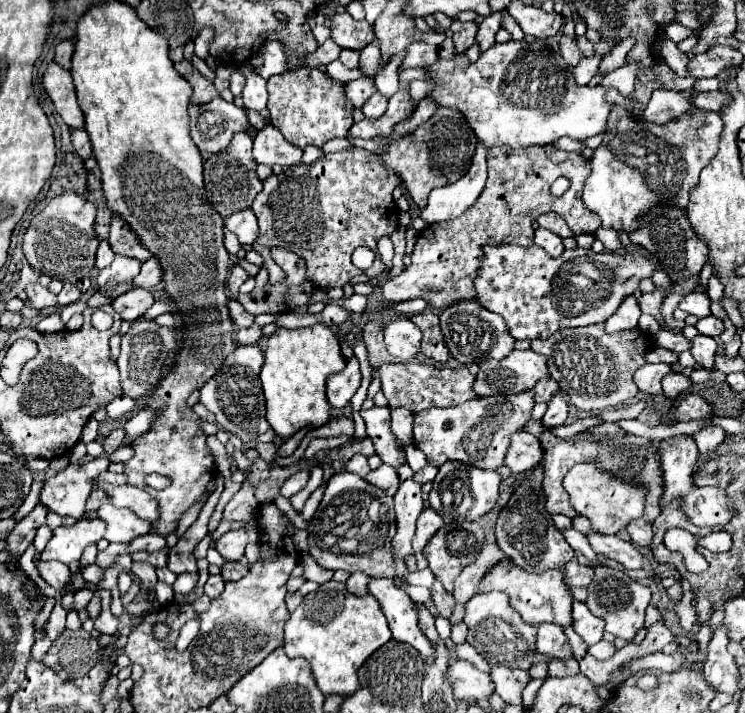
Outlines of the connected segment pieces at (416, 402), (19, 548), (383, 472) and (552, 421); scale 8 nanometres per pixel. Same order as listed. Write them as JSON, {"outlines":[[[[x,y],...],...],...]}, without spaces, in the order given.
{"outlines":[[[[383,362],[375,368],[375,374],[381,378],[381,390],[389,400],[389,406],[407,406],[409,410],[421,410],[427,406],[459,406],[475,398],[471,382],[475,376],[467,368],[437,368],[423,362]]],[[[37,504],[37,506],[31,510],[31,514],[29,514],[23,522],[19,522],[19,524],[13,528],[13,532],[7,536],[7,550],[9,550],[11,556],[13,556],[13,560],[7,562],[9,568],[15,566],[15,558],[17,558],[19,554],[23,554],[25,548],[33,542],[37,528],[39,528],[41,524],[45,524],[45,516],[47,516],[47,508],[45,508],[43,504]]],[[[379,466],[377,470],[371,470],[365,480],[377,488],[381,488],[387,496],[395,496],[397,488],[399,488],[399,476],[395,472],[395,468],[391,466]]],[[[557,392],[555,398],[549,400],[549,408],[547,408],[545,416],[543,416],[543,426],[545,428],[555,428],[555,426],[565,424],[567,414],[569,414],[567,398],[563,396],[563,392]]]]}

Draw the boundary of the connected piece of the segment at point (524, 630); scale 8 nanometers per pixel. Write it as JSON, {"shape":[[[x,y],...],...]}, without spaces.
{"shape":[[[503,592],[477,594],[465,604],[463,622],[469,628],[467,642],[489,662],[489,666],[507,666],[529,670],[535,656],[535,628],[519,618],[519,614],[509,606]]]}

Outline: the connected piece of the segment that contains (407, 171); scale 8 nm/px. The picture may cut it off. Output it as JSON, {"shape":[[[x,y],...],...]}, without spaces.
{"shape":[[[439,106],[425,124],[421,124],[413,134],[401,138],[399,142],[391,142],[379,156],[383,160],[383,166],[393,170],[401,178],[401,184],[405,186],[413,202],[423,208],[433,188],[453,184],[467,172],[467,166],[471,164],[471,158],[475,154],[475,146],[477,136],[473,134],[467,118],[457,108]]]}

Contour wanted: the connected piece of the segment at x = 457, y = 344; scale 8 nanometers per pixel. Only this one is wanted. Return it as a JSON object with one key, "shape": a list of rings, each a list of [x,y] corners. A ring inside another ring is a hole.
{"shape":[[[463,300],[453,304],[441,312],[441,330],[445,336],[445,344],[455,360],[461,364],[473,364],[487,358],[505,358],[515,344],[515,338],[509,334],[501,316],[485,310],[475,300]]]}

